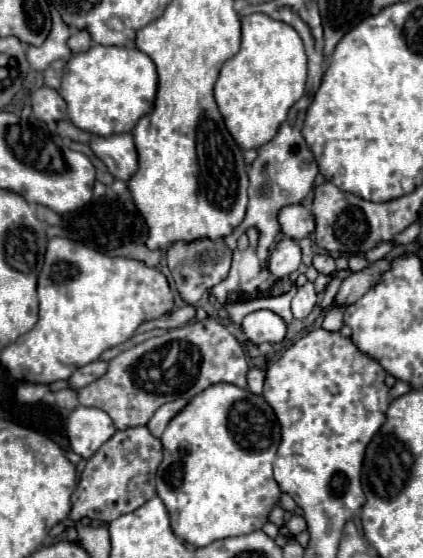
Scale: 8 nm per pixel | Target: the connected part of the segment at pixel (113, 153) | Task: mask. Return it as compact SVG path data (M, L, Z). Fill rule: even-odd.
M119 133L111 137L95 135L89 145L115 179L127 181L137 171L137 151L131 133Z

